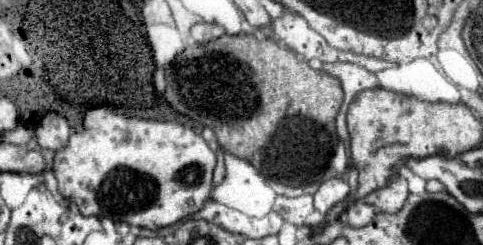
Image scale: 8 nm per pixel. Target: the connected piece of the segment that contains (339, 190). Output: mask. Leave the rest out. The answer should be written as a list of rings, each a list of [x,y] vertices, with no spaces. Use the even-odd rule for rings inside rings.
[[[339,176],[337,178],[329,178],[315,192],[315,210],[327,214],[337,202],[347,200],[349,194],[351,194],[351,188],[349,188],[349,184],[343,178],[339,178]]]

